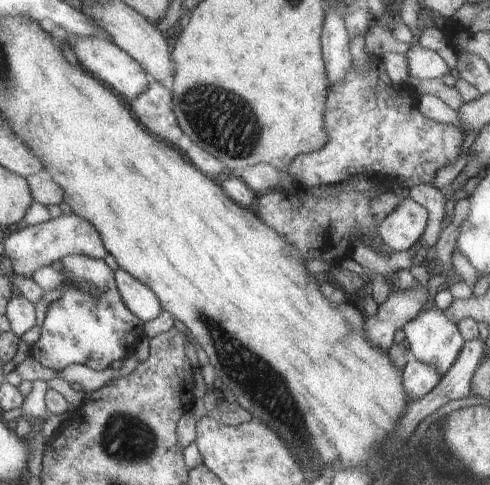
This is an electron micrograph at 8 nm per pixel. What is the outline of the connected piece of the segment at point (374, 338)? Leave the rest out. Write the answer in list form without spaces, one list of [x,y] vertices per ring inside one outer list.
[[[421,284],[407,290],[391,288],[389,298],[377,308],[375,316],[367,318],[367,336],[375,348],[389,350],[395,332],[423,310],[423,306],[429,302],[427,296],[427,288]]]

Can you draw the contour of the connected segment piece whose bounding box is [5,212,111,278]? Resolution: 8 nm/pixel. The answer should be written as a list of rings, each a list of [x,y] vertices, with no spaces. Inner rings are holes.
[[[73,212],[69,216],[53,218],[47,224],[27,226],[27,228],[11,234],[5,240],[5,254],[9,256],[9,260],[13,264],[13,272],[17,276],[33,278],[41,268],[47,268],[53,262],[63,260],[65,256],[93,256],[93,258],[103,260],[111,252],[107,250],[105,240],[103,240],[101,232],[97,230],[97,226],[91,220]]]

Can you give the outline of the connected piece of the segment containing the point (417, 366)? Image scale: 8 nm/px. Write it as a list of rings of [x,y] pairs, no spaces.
[[[409,358],[409,362],[403,368],[403,386],[411,402],[429,394],[439,384],[441,378],[443,376],[435,366],[423,364],[415,358]]]

